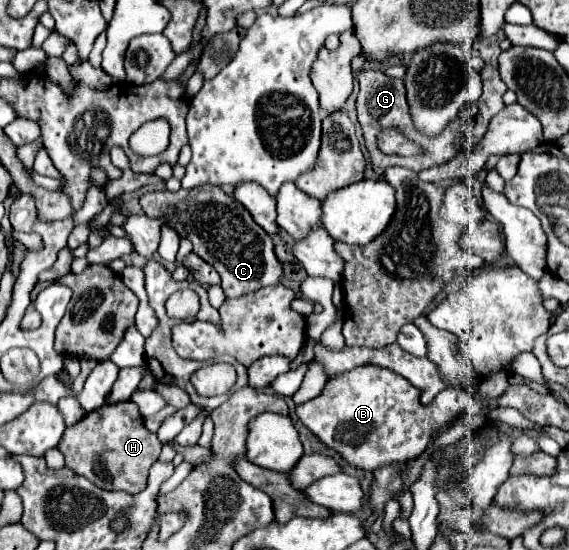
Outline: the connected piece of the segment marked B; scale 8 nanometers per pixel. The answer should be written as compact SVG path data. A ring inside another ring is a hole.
M356 366L330 378L320 396L296 406L296 414L304 426L326 446L338 450L344 460L372 472L384 464L400 464L420 456L432 432L448 424L472 402L468 392L446 388L432 404L424 406L420 402L420 390L404 380L404 376L382 366Z

